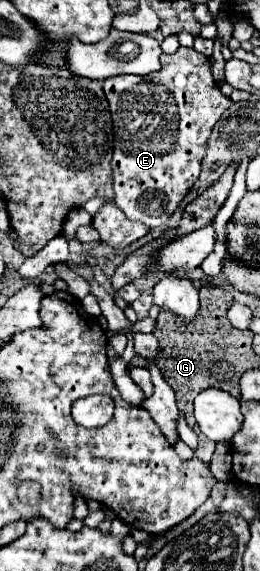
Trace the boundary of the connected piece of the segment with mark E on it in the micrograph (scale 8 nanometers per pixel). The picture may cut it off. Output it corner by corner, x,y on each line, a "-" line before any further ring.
179,47
173,55
161,55
161,71
145,77
137,75
115,75
103,81
103,91
109,101
115,147
113,147
113,203
135,221
149,227
161,227
185,199
193,183
201,173
201,159
205,157
207,139
219,121
219,117
231,107
231,99
219,91
211,75
209,59
195,51

